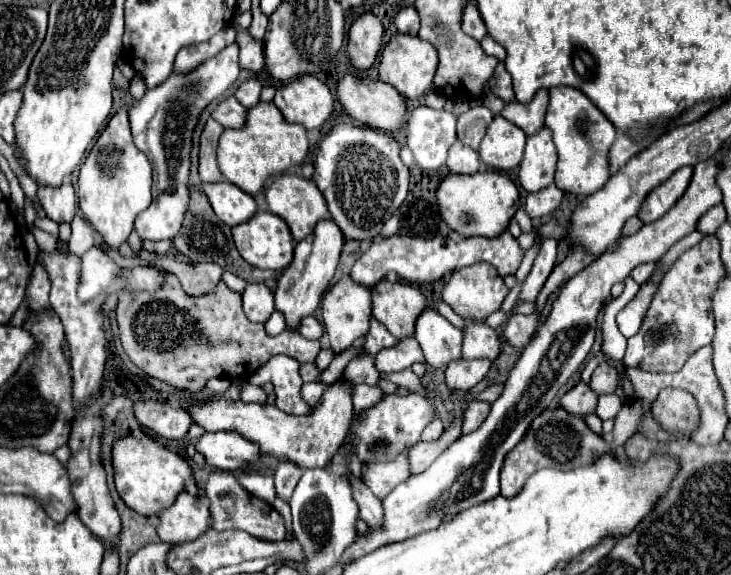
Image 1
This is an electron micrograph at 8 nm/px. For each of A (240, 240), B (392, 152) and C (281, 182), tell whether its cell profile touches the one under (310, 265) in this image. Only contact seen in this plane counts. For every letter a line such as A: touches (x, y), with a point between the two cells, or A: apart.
A: touches (291, 260)
B: touches (338, 227)
C: touches (312, 229)

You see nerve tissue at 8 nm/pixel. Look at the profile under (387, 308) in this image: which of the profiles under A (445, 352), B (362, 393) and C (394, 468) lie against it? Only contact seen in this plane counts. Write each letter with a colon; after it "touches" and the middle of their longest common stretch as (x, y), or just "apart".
A: touches (417, 319)
B: apart
C: apart

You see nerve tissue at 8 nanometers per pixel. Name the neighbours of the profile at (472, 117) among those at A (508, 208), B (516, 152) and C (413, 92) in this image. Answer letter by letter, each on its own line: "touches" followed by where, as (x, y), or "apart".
A: apart
B: touches (485, 132)
C: apart

